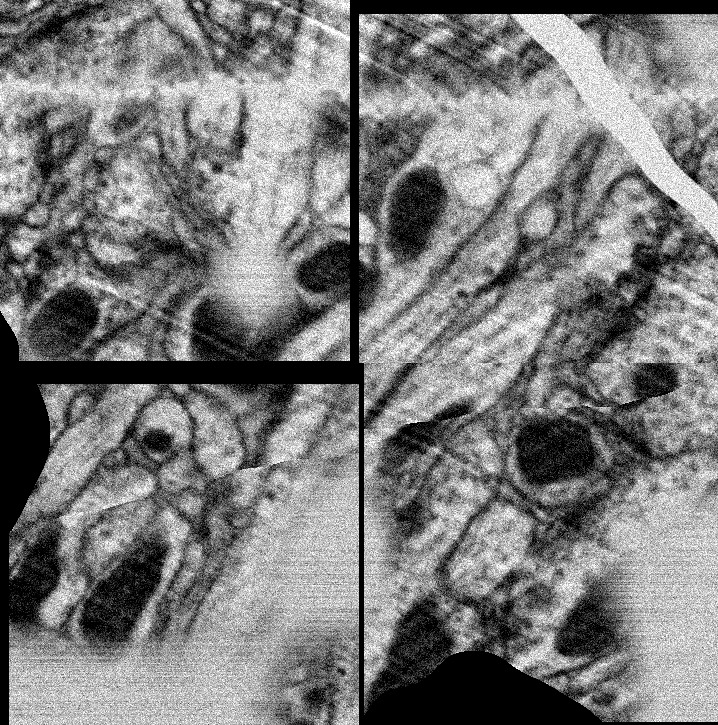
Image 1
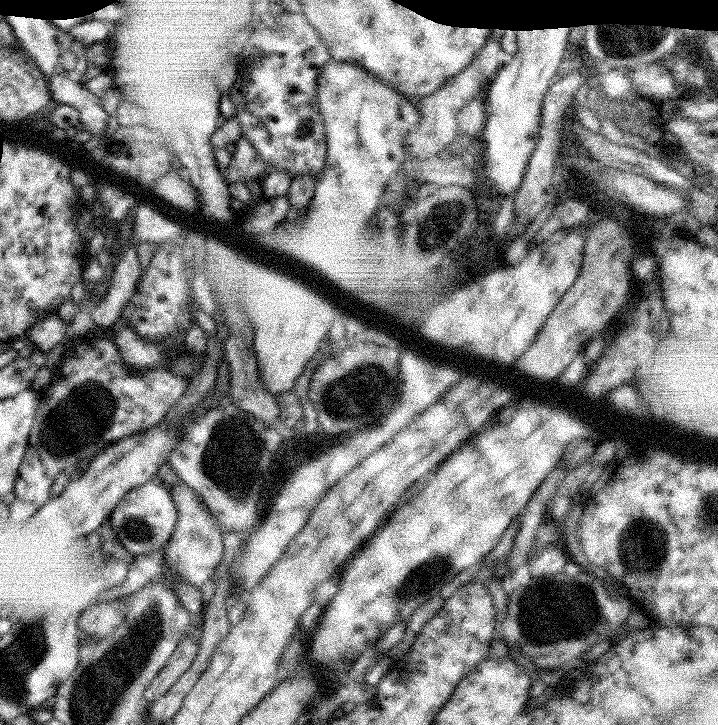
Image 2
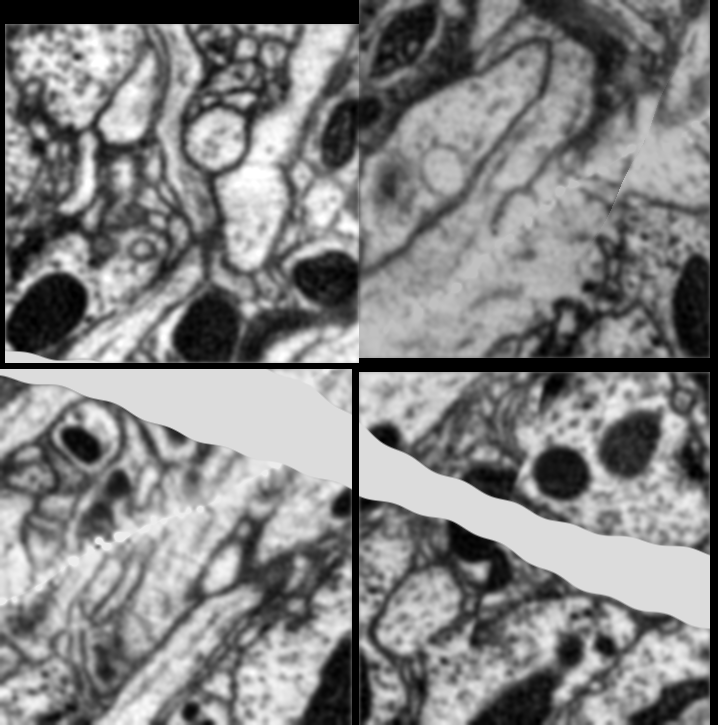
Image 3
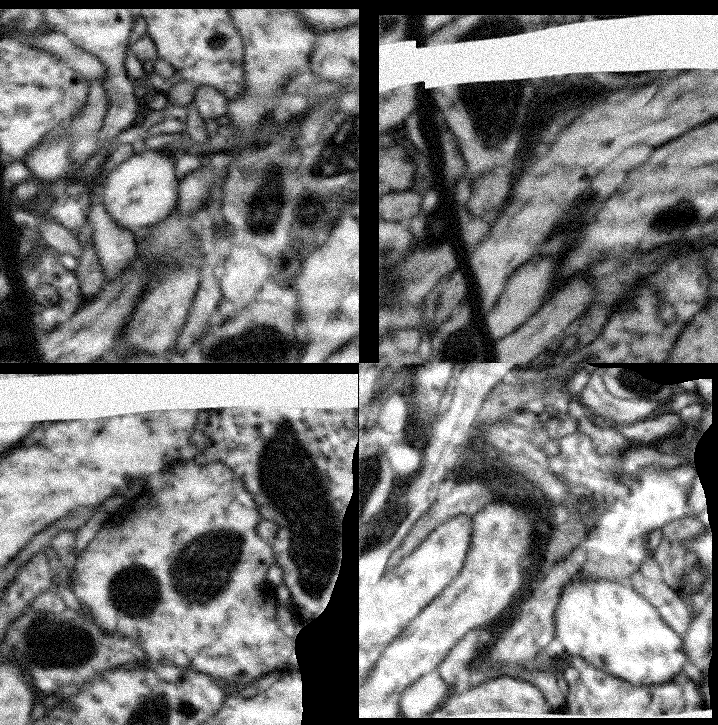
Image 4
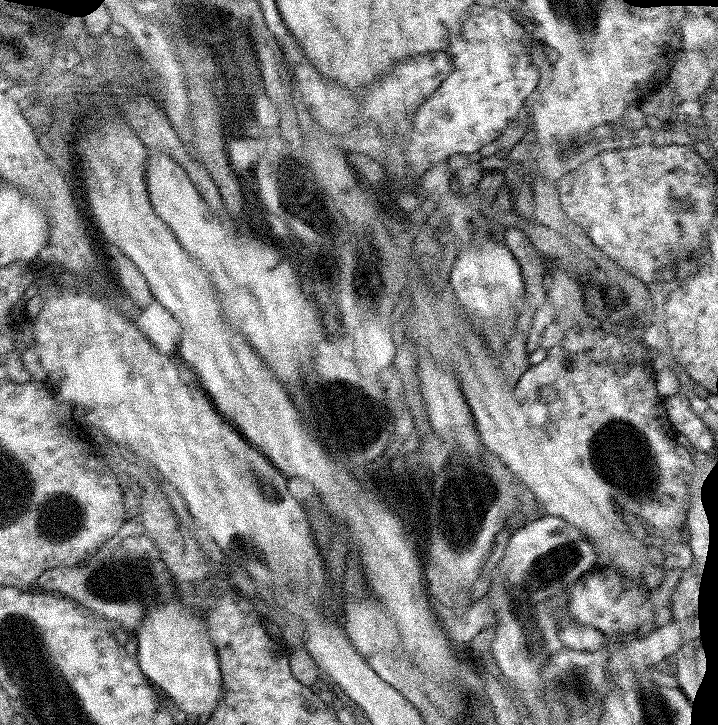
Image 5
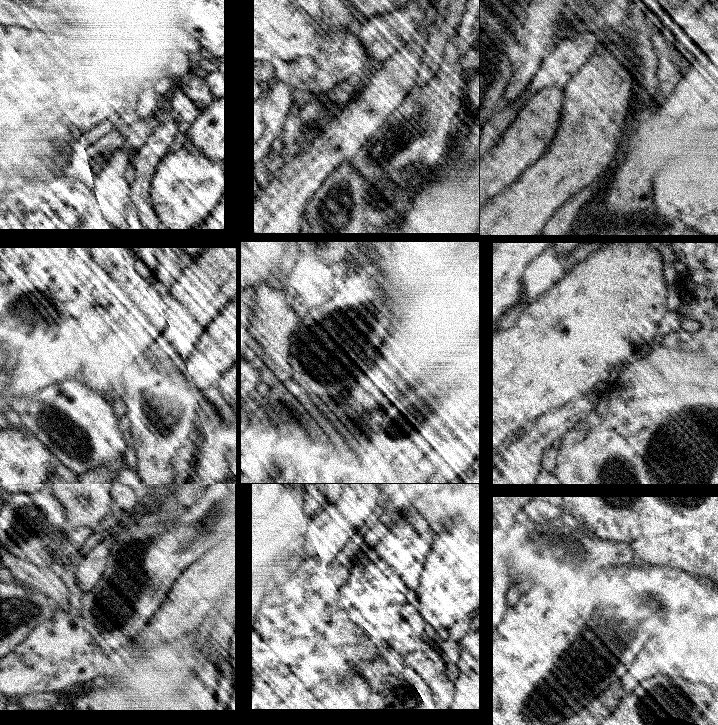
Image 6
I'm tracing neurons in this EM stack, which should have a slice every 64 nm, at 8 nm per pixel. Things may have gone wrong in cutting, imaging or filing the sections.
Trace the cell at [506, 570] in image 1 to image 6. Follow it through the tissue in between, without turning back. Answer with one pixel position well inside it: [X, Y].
[465, 567]

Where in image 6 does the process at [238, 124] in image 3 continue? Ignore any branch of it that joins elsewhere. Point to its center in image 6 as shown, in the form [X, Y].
[186, 187]

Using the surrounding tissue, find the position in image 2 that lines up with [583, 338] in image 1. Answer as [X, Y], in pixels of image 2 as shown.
[587, 470]

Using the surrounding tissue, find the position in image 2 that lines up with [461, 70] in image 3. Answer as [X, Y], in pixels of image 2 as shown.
[493, 264]

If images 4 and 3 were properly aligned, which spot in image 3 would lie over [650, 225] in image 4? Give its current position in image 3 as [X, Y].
[342, 502]

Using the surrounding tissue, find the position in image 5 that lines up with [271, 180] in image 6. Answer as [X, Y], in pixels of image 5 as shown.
[436, 270]

